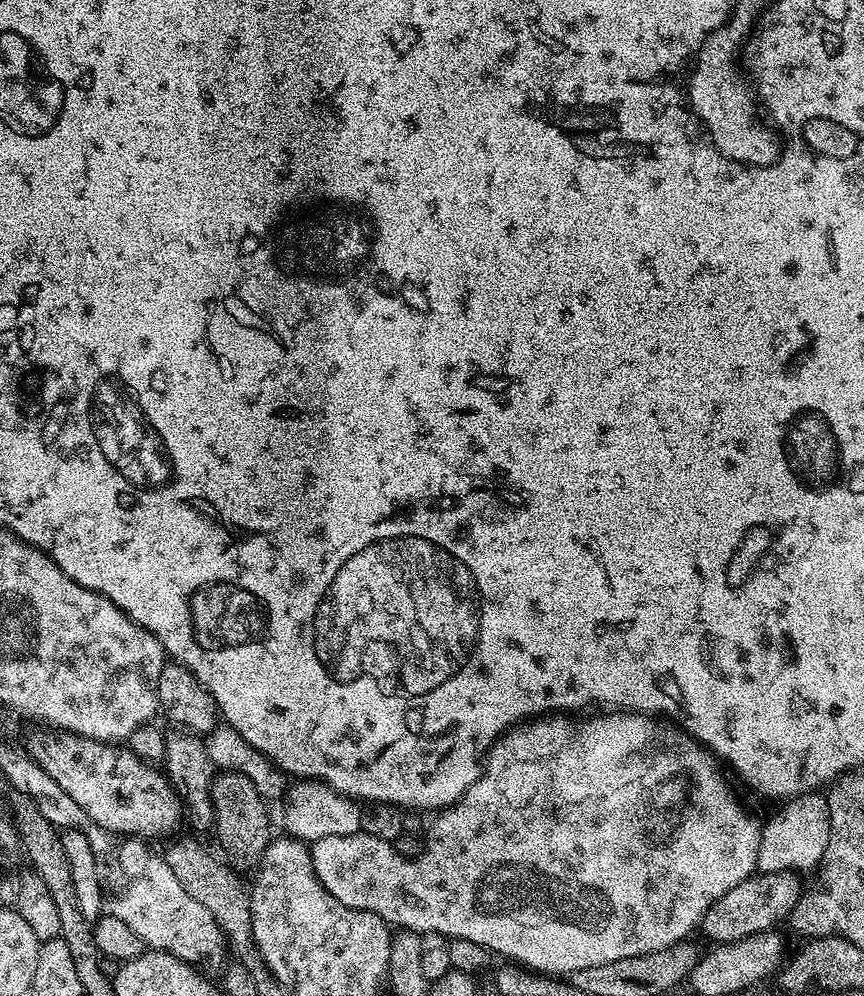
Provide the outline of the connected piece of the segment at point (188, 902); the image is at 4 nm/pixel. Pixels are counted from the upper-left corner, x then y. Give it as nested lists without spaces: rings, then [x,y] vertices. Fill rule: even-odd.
[[[148,852],[138,853],[129,862],[128,868],[113,874],[112,884],[120,889],[112,896],[111,915],[122,918],[122,922],[126,922],[126,926],[130,926],[130,930],[134,930],[134,934],[138,934],[138,938],[144,941],[149,949],[166,952],[189,966],[201,964],[204,968],[212,968],[215,964],[223,962],[224,952],[226,956],[226,941],[214,914],[210,914],[210,910],[206,910],[202,902],[194,899],[182,886],[182,882],[178,882],[178,878],[174,878],[174,870],[170,870],[163,855],[151,856]]]

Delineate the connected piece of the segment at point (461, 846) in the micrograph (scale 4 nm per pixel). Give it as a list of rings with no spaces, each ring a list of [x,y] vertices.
[[[608,710],[605,716],[588,716],[585,720],[571,720],[568,714],[544,714],[539,718],[529,719],[519,726],[513,726],[488,749],[486,753],[486,763],[482,768],[480,779],[466,790],[466,794],[461,796],[454,804],[449,804],[441,811],[444,818],[444,832],[440,836],[448,836],[448,876],[440,876],[440,872],[424,872],[424,884],[420,884],[420,892],[416,896],[428,896],[424,900],[424,908],[420,908],[420,933],[439,932],[445,938],[455,938],[457,940],[469,939],[470,942],[477,943],[478,946],[487,948],[489,952],[497,957],[509,956],[509,961],[519,962],[529,970],[535,970],[540,974],[571,974],[578,970],[586,970],[594,966],[606,966],[608,962],[618,962],[620,958],[634,958],[642,954],[654,954],[658,950],[666,950],[670,946],[687,941],[692,931],[697,931],[698,925],[712,907],[724,897],[734,886],[738,886],[747,880],[749,876],[757,871],[757,860],[760,854],[760,837],[762,824],[756,821],[746,809],[740,805],[738,797],[732,793],[732,788],[728,785],[728,780],[724,777],[724,772],[720,769],[720,764],[715,755],[704,744],[689,735],[683,727],[674,725],[672,722],[665,722],[660,718],[653,718],[648,714],[641,714],[631,710]]]

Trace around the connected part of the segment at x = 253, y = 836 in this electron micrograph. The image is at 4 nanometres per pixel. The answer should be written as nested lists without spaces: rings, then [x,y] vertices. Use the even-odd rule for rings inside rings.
[[[220,774],[211,784],[214,831],[220,848],[225,852],[227,863],[233,869],[255,869],[266,850],[268,833],[268,808],[266,801],[259,796],[250,778],[235,774]]]

